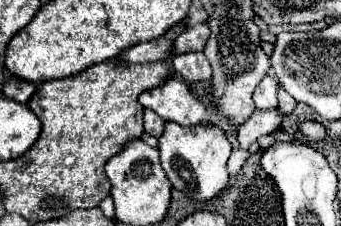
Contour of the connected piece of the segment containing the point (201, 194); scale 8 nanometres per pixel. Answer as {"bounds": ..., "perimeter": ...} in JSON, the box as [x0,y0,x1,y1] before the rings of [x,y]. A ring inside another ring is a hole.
{"bounds":[158,121,232,201],"perimeter":[[[168,121],[158,151],[170,185],[194,201],[210,201],[228,185],[226,161],[232,145],[218,127],[180,127],[178,123]]]}

